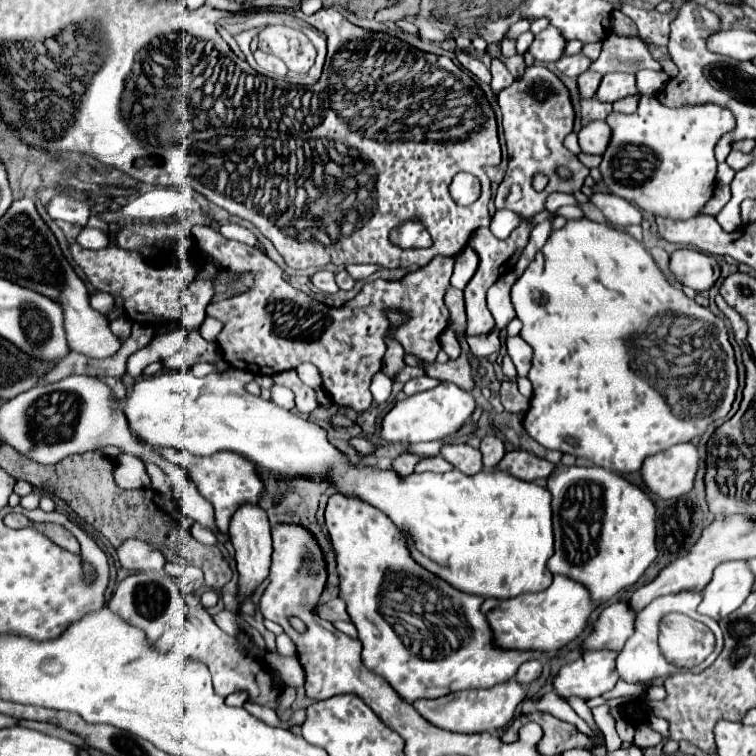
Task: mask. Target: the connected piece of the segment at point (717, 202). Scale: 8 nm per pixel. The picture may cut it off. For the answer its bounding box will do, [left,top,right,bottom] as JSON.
[699,185,731,217]

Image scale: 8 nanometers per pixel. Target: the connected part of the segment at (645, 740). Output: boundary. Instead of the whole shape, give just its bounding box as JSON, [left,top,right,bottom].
[635,723,663,749]

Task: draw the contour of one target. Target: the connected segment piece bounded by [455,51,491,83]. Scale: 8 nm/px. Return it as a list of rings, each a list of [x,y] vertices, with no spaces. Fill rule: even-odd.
[[[455,51],[455,57],[457,57],[457,61],[459,61],[465,69],[469,69],[469,71],[471,71],[473,75],[477,75],[481,81],[485,81],[485,83],[491,81],[491,73],[489,73],[489,69],[487,69],[475,55],[465,53],[465,51]]]

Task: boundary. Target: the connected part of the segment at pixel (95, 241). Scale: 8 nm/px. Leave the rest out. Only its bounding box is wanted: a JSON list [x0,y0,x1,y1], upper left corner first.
[77,227,109,249]

